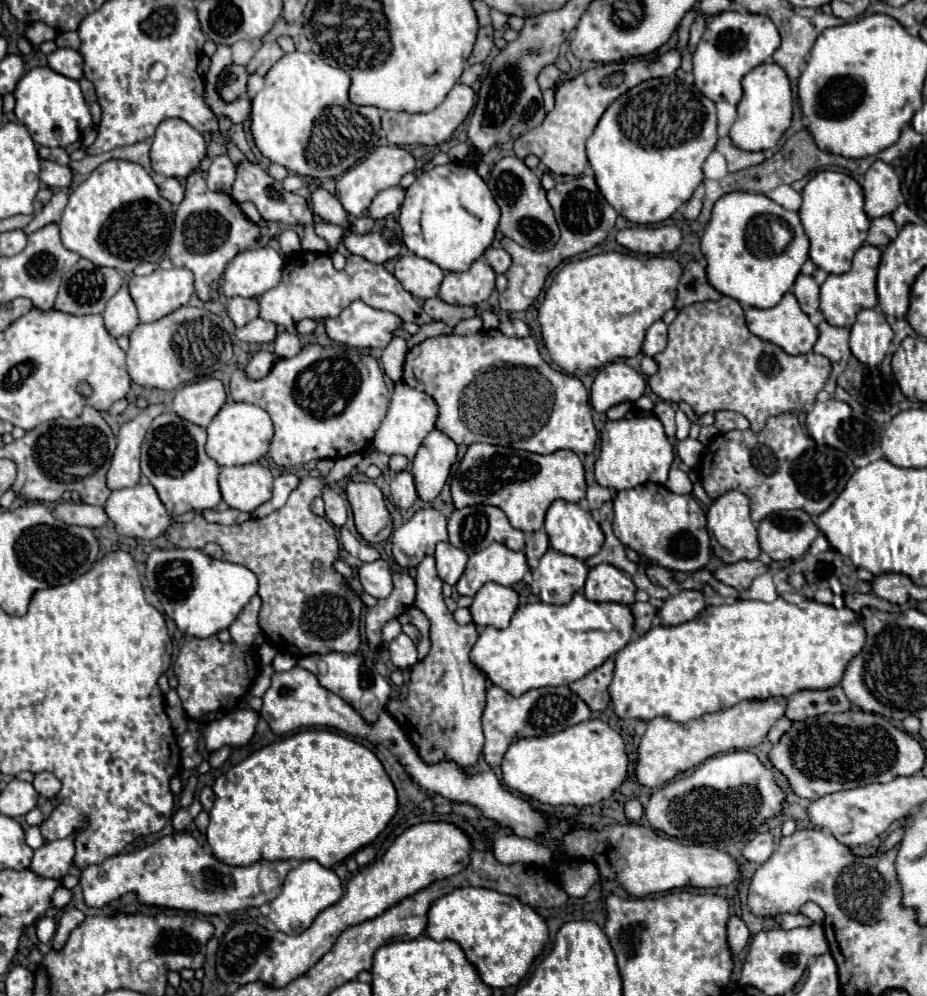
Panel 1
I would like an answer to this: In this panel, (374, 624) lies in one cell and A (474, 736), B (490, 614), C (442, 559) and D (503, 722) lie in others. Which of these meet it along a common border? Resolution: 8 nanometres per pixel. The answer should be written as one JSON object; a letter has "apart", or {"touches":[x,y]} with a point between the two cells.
{"A":{"touches":[414,591]},"B":"apart","C":"apart","D":"apart"}

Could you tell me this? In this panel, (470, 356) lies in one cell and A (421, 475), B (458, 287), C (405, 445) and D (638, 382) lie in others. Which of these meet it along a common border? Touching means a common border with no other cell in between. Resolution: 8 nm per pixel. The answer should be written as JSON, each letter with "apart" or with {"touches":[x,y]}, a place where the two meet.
{"A":{"touches":[446,435]},"B":"apart","C":{"touches":[426,394]},"D":{"touches":[589,402]}}

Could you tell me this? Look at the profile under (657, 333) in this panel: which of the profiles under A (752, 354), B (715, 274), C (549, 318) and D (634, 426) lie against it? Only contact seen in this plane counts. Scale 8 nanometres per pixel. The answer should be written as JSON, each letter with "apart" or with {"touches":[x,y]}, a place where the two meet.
{"A":{"touches":[666,343]},"B":"apart","C":{"touches":[646,331]},"D":"apart"}

